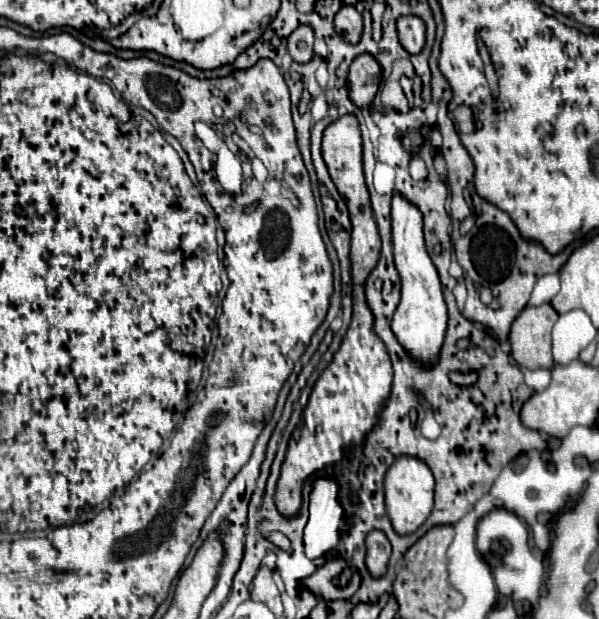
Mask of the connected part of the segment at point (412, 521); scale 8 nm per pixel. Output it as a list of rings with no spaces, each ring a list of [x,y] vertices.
[[[401,456],[385,474],[385,506],[397,534],[415,532],[433,508],[433,474],[429,466],[415,456]]]

